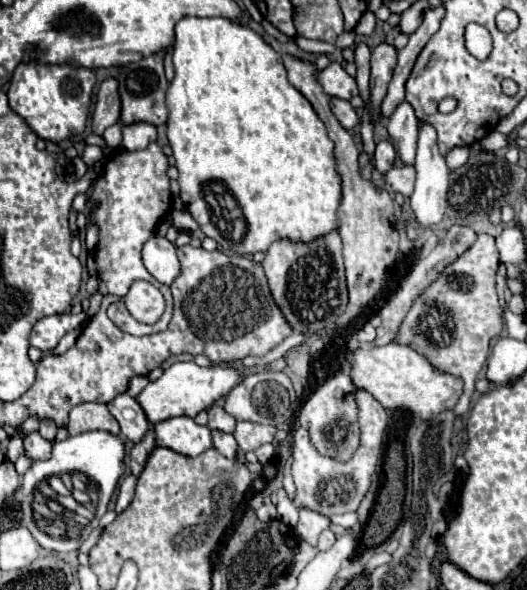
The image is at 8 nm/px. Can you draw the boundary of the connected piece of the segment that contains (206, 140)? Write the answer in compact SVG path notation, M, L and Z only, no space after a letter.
M184 17L176 23L176 37L174 37L174 69L176 75L166 93L166 107L168 107L168 139L174 151L176 167L178 167L178 183L180 183L180 199L184 201L186 209L200 225L200 229L218 241L230 253L238 255L254 255L256 251L266 251L274 241L288 237L292 241L312 241L314 237L322 237L338 227L338 205L342 197L340 175L336 173L336 159L334 159L334 143L330 141L326 127L314 113L312 105L306 97L288 83L286 69L282 65L282 57L264 41L260 33L250 29L248 25L240 25L226 17Z

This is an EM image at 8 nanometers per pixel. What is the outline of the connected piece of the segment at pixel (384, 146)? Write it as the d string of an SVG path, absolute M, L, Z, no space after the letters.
M380 141L376 145L376 155L374 157L376 157L376 169L384 175L396 161L396 149L390 141Z

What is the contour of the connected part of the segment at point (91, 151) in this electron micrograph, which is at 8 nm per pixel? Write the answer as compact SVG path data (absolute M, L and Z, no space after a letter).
M86 145L81 157L88 166L92 166L96 161L103 159L103 152L98 146Z

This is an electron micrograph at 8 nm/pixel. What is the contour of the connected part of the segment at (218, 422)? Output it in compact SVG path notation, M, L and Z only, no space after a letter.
M214 407L214 409L210 409L208 411L208 415L210 415L210 421L208 421L208 429L212 429L212 431L224 431L224 433L232 433L234 431L234 427L236 427L236 421L234 421L234 417L230 417L224 409L220 409L220 407Z

